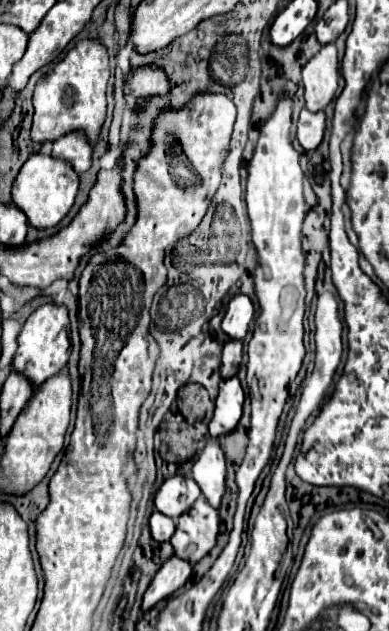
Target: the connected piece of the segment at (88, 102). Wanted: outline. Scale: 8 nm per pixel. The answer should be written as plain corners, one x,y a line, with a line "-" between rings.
94,39
78,41
68,55
46,73
34,89
34,123
30,137
32,141
56,141
58,137
84,131
90,145
94,147
100,135
100,129
106,119
106,83
108,83
108,53
104,45

